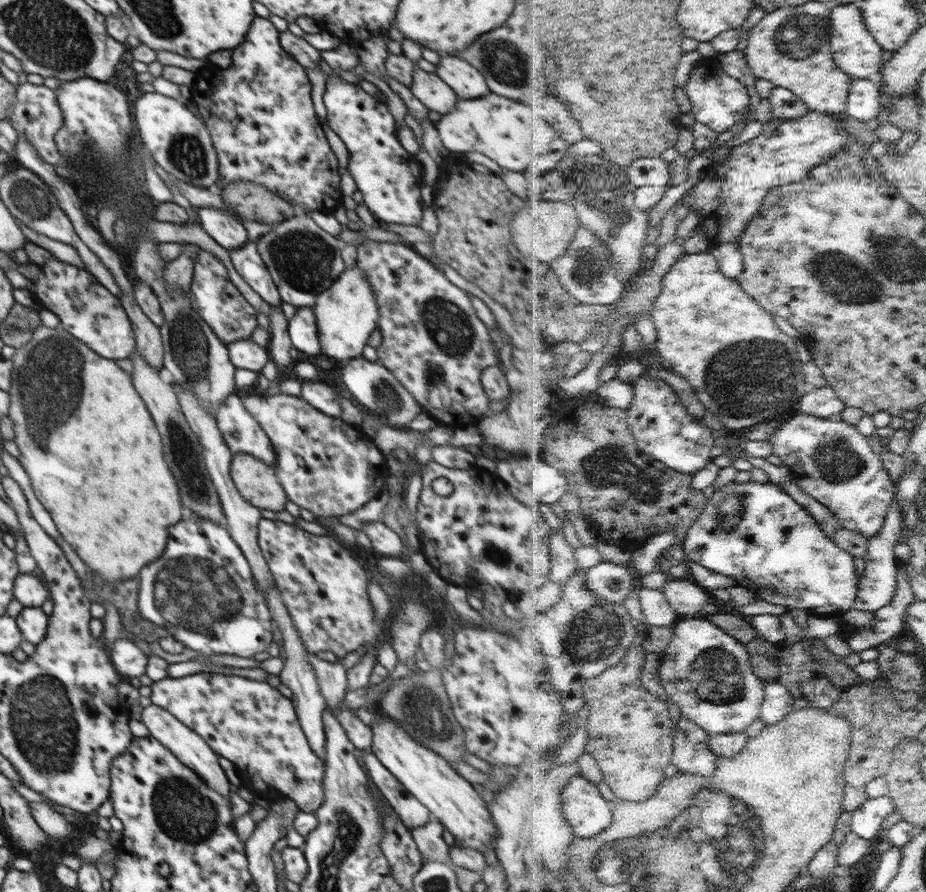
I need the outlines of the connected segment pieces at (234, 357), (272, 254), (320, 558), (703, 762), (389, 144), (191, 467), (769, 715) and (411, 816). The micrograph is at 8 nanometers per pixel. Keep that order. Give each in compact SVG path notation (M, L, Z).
M240 339L227 344L230 362L236 369L244 368L260 374L269 360L268 348L257 345L252 339Z
M297 214L273 225L270 232L257 242L257 249L270 271L282 302L293 304L299 309L313 307L316 297L329 289L344 272L346 266L341 250L345 245L343 240L320 228L312 217Z
M261 517L257 539L275 587L293 620L307 652L330 650L343 658L366 643L378 644L382 626L371 605L368 587L370 575L342 547L334 535L316 535L296 524Z
M682 717L675 728L675 753L673 764L681 772L700 774L707 778L714 778L715 772L719 767L719 755L717 755L712 744L713 736L704 727L689 718Z
M327 77L323 101L327 124L344 142L350 158L347 168L354 178L364 204L379 222L418 226L426 205L420 195L423 186L421 163L406 152L398 140L398 125L388 111L387 103L378 101L358 84L338 77Z
M137 349L132 353L130 359L133 363L133 372L130 374L132 386L136 388L136 392L140 394L140 397L144 398L150 414L154 416L154 422L158 426L158 432L160 432L162 444L164 444L164 460L168 462L168 468L176 476L178 490L180 490L180 500L182 500L184 508L192 510L192 512L206 520L220 524L225 523L225 514L222 510L218 492L206 468L201 444L184 417L173 384L162 382L158 369L150 367L146 360L142 359L142 355L137 352Z
M779 679L767 680L767 700L763 706L762 720L765 724L778 724L796 710L798 699Z
M364 753L361 766L410 831L424 826L430 811L405 789L405 786L376 758L374 753Z

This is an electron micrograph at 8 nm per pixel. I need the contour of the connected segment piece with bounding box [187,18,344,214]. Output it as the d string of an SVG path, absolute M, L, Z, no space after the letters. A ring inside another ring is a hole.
M254 18L252 22L252 28L248 30L246 34L246 40L232 50L232 66L228 70L224 70L224 78L216 78L216 82L212 84L212 90L206 90L200 94L194 94L194 98L189 97L190 101L198 107L198 112L200 112L201 119L203 123L208 127L209 135L211 136L215 152L218 158L218 174L222 178L222 182L225 185L234 183L235 181L250 181L254 184L259 184L264 188L267 188L272 193L275 193L279 197L285 200L289 200L291 205L295 208L303 208L303 210L317 210L318 212L323 212L324 214L333 213L342 204L343 195L340 190L340 164L332 148L328 145L326 140L326 135L322 130L321 122L318 121L316 113L314 112L314 105L312 104L312 98L310 97L310 91L312 90L312 84L310 83L310 78L306 75L304 71L305 68L296 62L296 59L290 56L281 46L279 41L279 31L274 27L274 24L266 18Z

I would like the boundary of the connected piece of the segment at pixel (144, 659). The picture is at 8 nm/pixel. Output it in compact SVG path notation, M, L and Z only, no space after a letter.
M122 637L112 645L109 658L119 674L139 677L146 672L149 657L136 646L134 640Z

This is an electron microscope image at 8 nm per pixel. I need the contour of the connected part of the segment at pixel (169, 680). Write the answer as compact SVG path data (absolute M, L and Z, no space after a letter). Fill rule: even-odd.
M206 672L180 678L166 677L152 683L151 701L196 731L196 734L199 734L217 755L230 760L244 774L248 762L248 778L255 785L259 781L266 783L268 788L294 801L299 810L305 813L315 813L324 802L325 762L310 748L299 723L294 703L266 681L258 682L236 675Z

